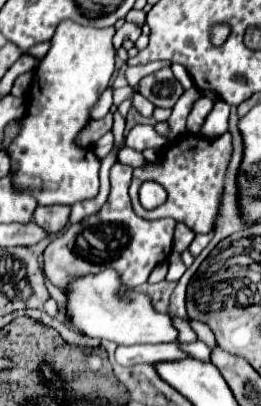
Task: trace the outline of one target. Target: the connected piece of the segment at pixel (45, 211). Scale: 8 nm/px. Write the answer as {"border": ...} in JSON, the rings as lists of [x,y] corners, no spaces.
{"border":[[[37,206],[33,212],[33,220],[51,232],[59,232],[69,222],[71,208],[69,206]]]}

